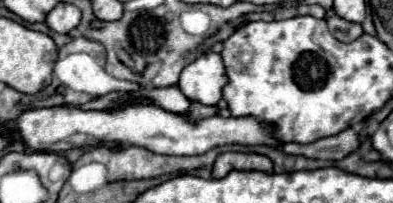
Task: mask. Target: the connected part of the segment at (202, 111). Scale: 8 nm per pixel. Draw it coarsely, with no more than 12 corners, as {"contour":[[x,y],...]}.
{"contour":[[192,102],[190,120],[214,116],[216,106]]}

